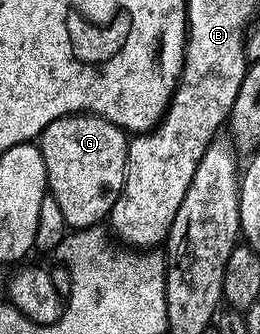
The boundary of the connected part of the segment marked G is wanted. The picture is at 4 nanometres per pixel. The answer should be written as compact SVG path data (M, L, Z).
M79 112L48 125L40 137L40 147L48 195L60 205L67 225L74 230L101 225L116 206L126 181L127 133L104 118Z

